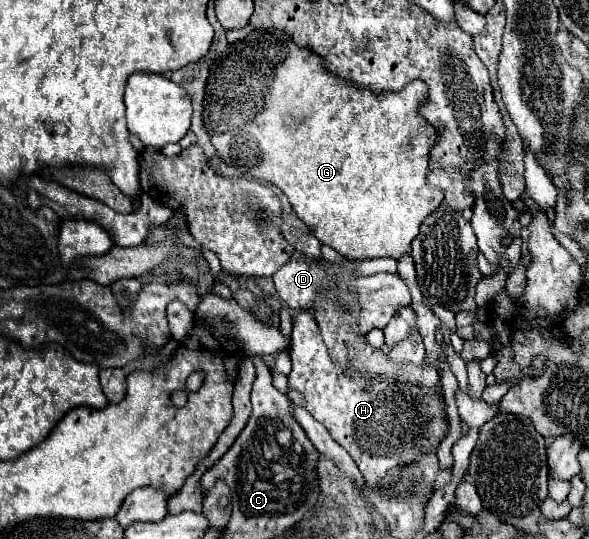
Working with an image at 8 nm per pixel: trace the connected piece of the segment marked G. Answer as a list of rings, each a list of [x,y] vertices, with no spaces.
[[[268,29],[268,31],[252,31],[244,39],[232,43],[210,67],[210,77],[208,77],[208,87],[204,93],[204,127],[210,135],[210,141],[216,149],[216,155],[230,167],[242,167],[244,173],[250,177],[258,179],[260,183],[274,185],[282,189],[282,193],[288,197],[294,213],[306,223],[310,233],[322,243],[332,249],[336,249],[342,257],[346,259],[372,259],[372,257],[392,257],[392,259],[402,259],[410,251],[412,239],[418,235],[422,221],[426,215],[430,215],[440,203],[442,203],[442,193],[438,189],[430,189],[426,183],[426,173],[428,173],[428,153],[436,143],[436,131],[434,127],[418,115],[420,103],[426,99],[426,85],[420,81],[410,83],[404,87],[400,93],[384,93],[384,95],[374,95],[370,91],[358,89],[354,85],[342,83],[342,79],[336,79],[330,75],[322,59],[314,55],[310,49],[302,49],[296,43],[292,43],[282,31],[278,29]]]

